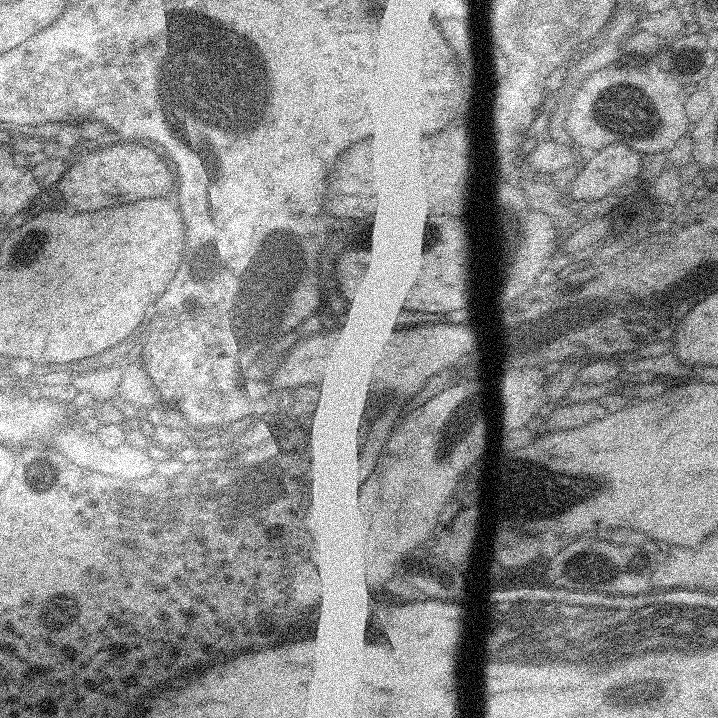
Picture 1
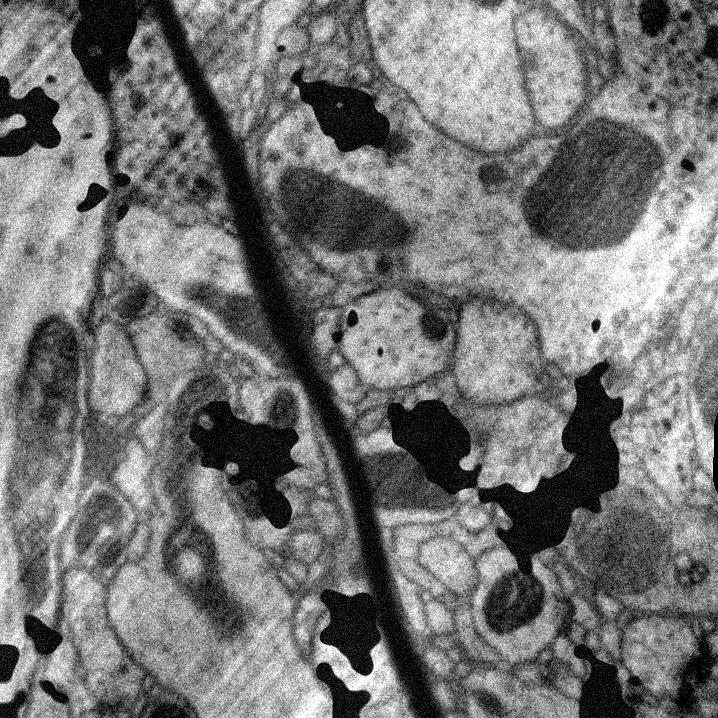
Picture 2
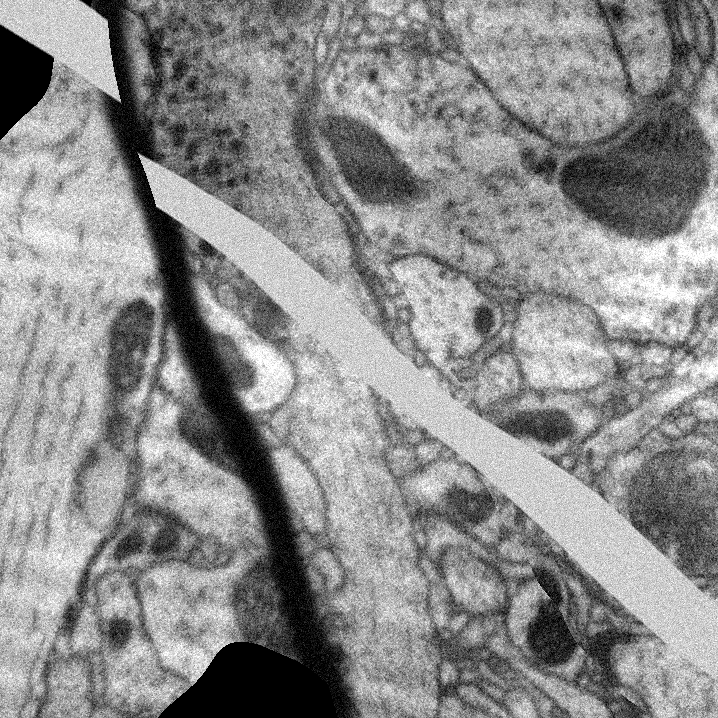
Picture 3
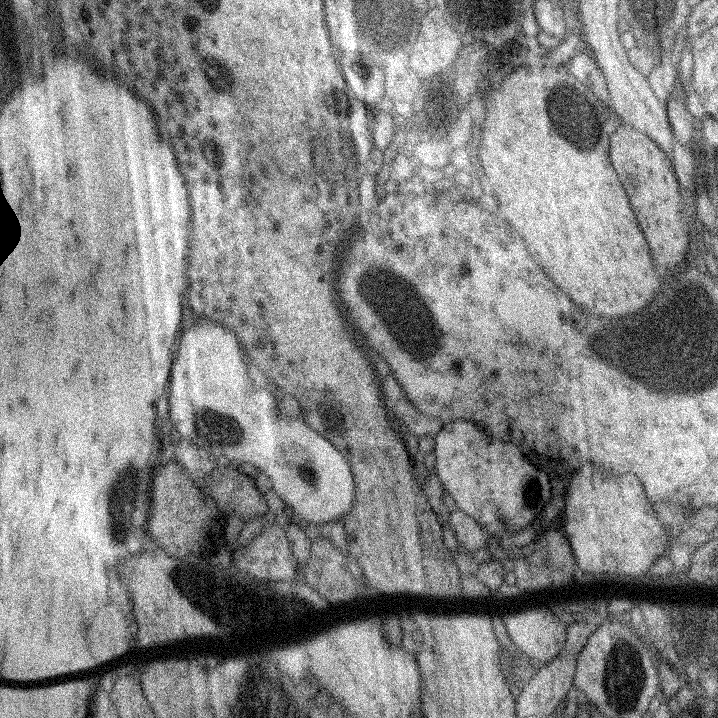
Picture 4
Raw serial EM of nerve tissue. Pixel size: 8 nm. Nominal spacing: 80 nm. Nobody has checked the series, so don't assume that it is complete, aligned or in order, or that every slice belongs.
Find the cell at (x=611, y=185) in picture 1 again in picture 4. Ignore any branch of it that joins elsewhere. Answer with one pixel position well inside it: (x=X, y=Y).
(x=536, y=632)

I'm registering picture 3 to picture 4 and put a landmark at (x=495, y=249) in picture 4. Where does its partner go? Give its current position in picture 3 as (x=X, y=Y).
(x=456, y=96)

